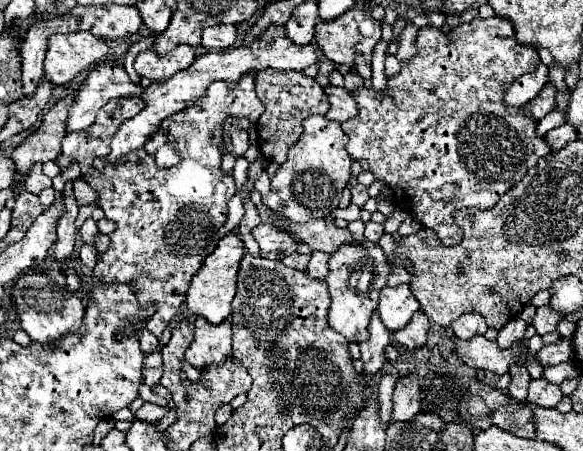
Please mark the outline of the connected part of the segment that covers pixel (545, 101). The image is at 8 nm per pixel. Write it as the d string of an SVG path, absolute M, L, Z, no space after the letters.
M547 82L539 94L524 105L524 108L532 117L539 121L553 111L556 105L555 95L555 87L552 83Z

